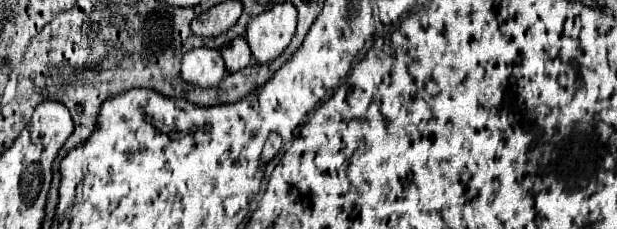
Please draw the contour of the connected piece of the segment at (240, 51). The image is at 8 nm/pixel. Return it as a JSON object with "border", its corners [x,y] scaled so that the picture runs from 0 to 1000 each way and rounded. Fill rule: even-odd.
{"border":[[[379,166],[357,227],[360,227],[360,253],[363,253],[363,279],[366,279],[370,314],[386,314],[386,306],[399,297],[408,262],[408,227],[405,227],[402,183],[395,166]]]}

